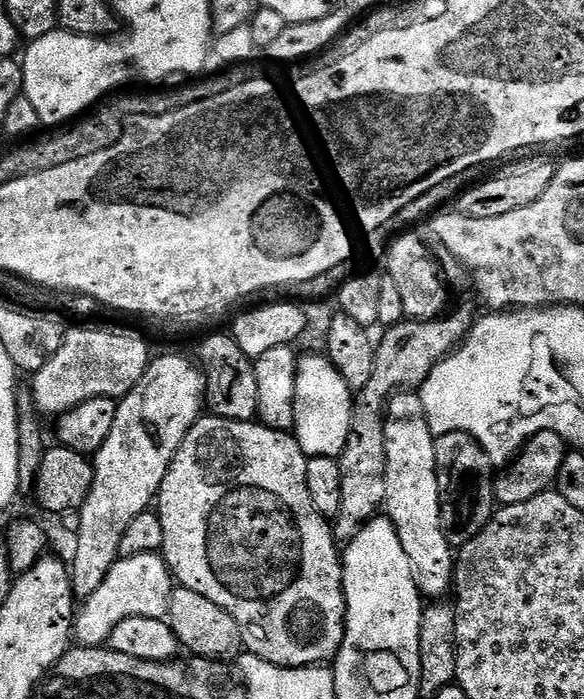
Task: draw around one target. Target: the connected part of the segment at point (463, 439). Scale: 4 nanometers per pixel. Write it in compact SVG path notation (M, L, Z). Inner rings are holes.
M448 432L445 436L436 437L436 469L442 506L442 530L446 534L446 542L450 542L453 550L459 550L466 542L473 540L492 520L493 511L497 507L494 466L482 450L482 446L469 432Z

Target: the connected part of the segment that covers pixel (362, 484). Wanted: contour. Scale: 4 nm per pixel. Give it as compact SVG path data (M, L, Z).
M456 312L453 316L441 315L434 320L414 320L405 318L393 328L383 333L384 337L375 345L374 374L370 374L370 382L355 393L350 414L350 434L346 438L346 446L338 457L342 472L342 504L338 506L338 514L334 517L334 535L337 541L347 542L360 533L360 529L383 509L386 498L386 448L384 442L384 405L387 404L393 390L416 390L424 383L439 360L455 352L464 342L464 337L472 329L473 321L468 320L464 312Z

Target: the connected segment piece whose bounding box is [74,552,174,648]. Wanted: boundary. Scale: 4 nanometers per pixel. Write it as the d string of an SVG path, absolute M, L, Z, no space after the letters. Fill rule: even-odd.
M151 552L134 558L121 558L102 578L102 584L83 601L74 612L74 640L86 648L107 645L112 628L131 616L164 620L168 615L168 602L174 587L172 573L164 563L163 555Z

